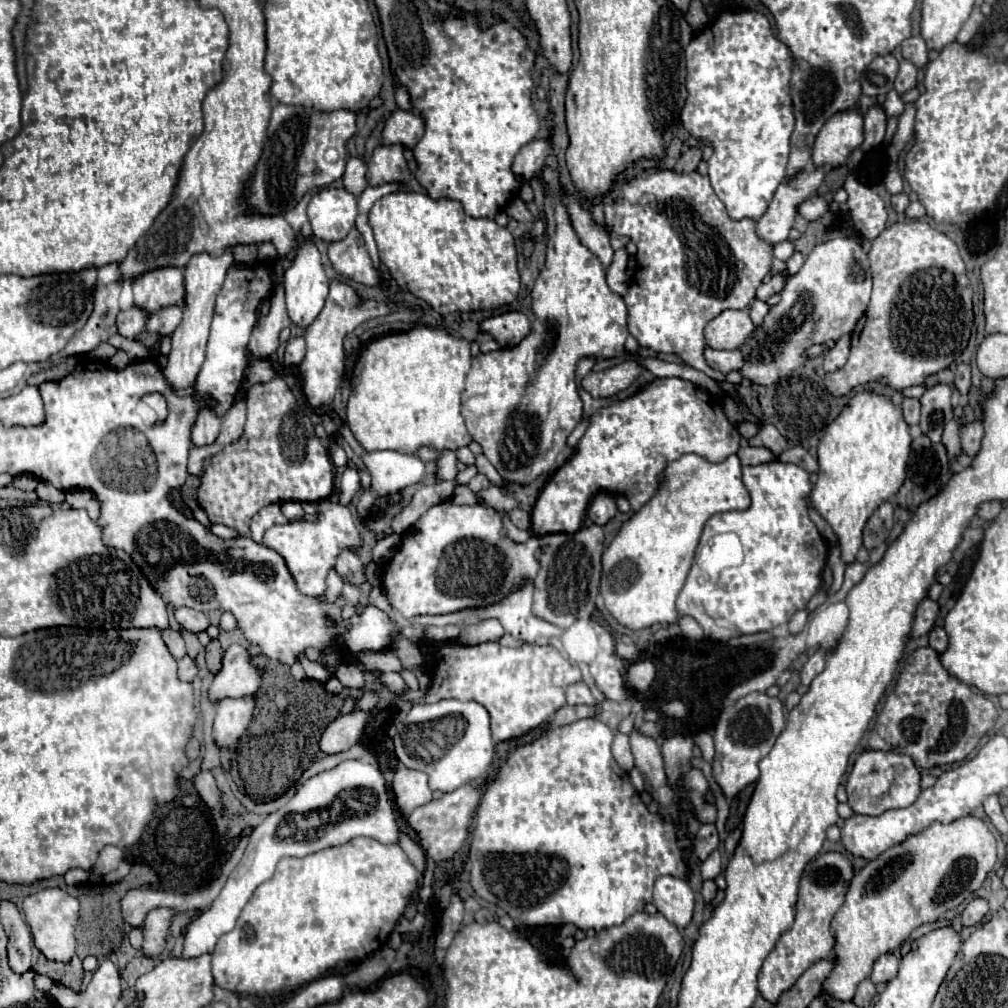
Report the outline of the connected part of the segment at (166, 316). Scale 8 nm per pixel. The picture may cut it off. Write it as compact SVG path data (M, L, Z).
M176 305L170 306L170 309L162 309L158 313L154 313L148 323L146 323L146 329L150 331L158 331L158 333L170 333L174 331L174 327L177 327L182 320L182 309Z

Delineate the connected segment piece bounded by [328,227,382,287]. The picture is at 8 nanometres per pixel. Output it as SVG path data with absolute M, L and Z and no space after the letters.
M354 227L342 241L334 241L328 245L328 259L338 275L374 287L382 281L378 269L372 267L370 255L364 247L364 239L360 231Z

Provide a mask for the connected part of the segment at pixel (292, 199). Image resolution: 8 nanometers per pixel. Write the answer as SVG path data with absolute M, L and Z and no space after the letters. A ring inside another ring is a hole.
M276 103L268 125L264 153L258 161L256 175L248 183L250 207L262 215L284 215L304 197L308 189L324 187L338 181L344 175L344 165L348 161L346 141L354 135L354 131L356 115L352 111L340 109L332 113L318 113L306 107L290 107ZM330 147L334 147L338 153L336 161L326 159L326 151Z

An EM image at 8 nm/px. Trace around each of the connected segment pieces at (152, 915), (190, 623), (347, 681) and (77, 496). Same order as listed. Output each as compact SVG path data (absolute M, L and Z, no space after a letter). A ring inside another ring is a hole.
M160 907L148 911L144 919L144 943L142 943L142 953L146 957L158 957L166 949L166 939L174 921L174 909Z
M180 607L180 609L176 609L176 611L174 611L174 619L176 619L186 631L194 631L194 633L204 631L204 629L210 625L206 613L194 611L194 609L190 609L190 607Z
M342 663L336 671L336 677L340 679L340 683L348 689L364 689L364 673L360 667L356 667L354 663Z
M86 489L68 491L68 493L65 493L65 501L68 505L72 503L72 507L82 507L84 511L88 511L88 515L90 515L90 519L92 519L92 521L96 521L96 519L98 519L100 505L98 505L96 497L94 497L90 491ZM72 495L74 495L74 499L72 499Z

